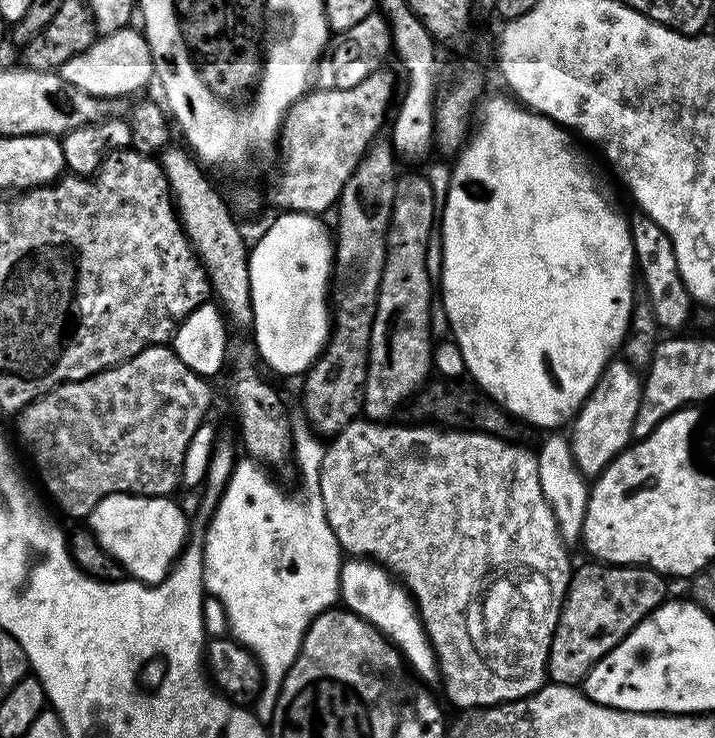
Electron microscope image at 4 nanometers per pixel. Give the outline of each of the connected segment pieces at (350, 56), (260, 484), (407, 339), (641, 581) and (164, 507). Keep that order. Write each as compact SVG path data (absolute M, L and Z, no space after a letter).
M375 10L367 14L362 22L355 23L348 30L335 33L316 60L315 87L322 90L350 90L350 86L358 86L362 78L381 71L385 67L384 59L387 58L388 52L393 51L393 28L389 26L388 19L387 15Z
M296 422L292 425L292 447L294 464L300 467L300 476L308 487L304 496L291 496L290 493L283 492L257 461L251 458L237 459L230 474L230 482L210 513L212 521L208 524L208 533L203 533L202 536L204 586L207 595L222 602L231 639L250 649L264 671L264 689L260 691L254 705L254 715L261 722L272 720L284 676L294 666L309 626L321 614L329 611L335 605L332 603L335 600L337 603L340 596L342 549L338 538L334 538L334 530L330 530L326 522L326 514L320 501L320 467L325 445L307 423Z
M429 271L423 278L420 276L400 276L400 280L388 280L378 290L376 317L370 338L370 354L368 355L368 373L364 387L363 415L377 422L387 421L400 404L404 404L424 384L428 371L433 371L432 342L432 296L434 300L434 276Z
M609 564L596 566L600 568L577 567L572 574L572 581L568 583L568 593L560 611L560 621L554 630L554 638L550 642L550 658L548 659L548 680L554 684L579 685L593 666L598 663L622 638L642 622L642 618L649 616L659 604L666 599L664 593L665 577L653 568L633 566L630 564Z
M128 492L110 494L94 506L86 518L96 540L125 568L127 575L142 584L161 584L189 539L184 512L167 496L132 496Z

